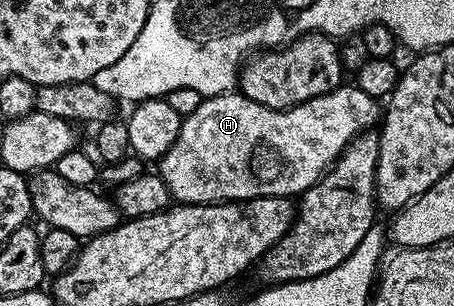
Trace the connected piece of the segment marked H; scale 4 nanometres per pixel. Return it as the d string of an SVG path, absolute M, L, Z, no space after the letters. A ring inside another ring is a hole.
M341 85L335 87L330 93L326 93L322 97L314 97L305 103L299 103L297 107L289 107L286 111L278 109L270 109L266 105L258 105L258 101L250 101L245 95L239 93L225 93L222 95L210 95L201 98L198 109L194 109L194 113L183 116L180 120L180 132L174 141L174 145L170 145L168 150L158 161L158 173L162 177L162 181L166 181L166 185L170 189L173 200L180 205L203 205L205 203L238 203L246 199L265 199L266 197L278 197L286 195L289 197L299 197L303 195L306 189L310 189L322 178L324 172L335 163L338 156L348 148L356 139L357 135L362 132L375 128L378 120L382 115L382 107L375 99L371 99L366 93L362 93L362 89L358 89L355 85Z

